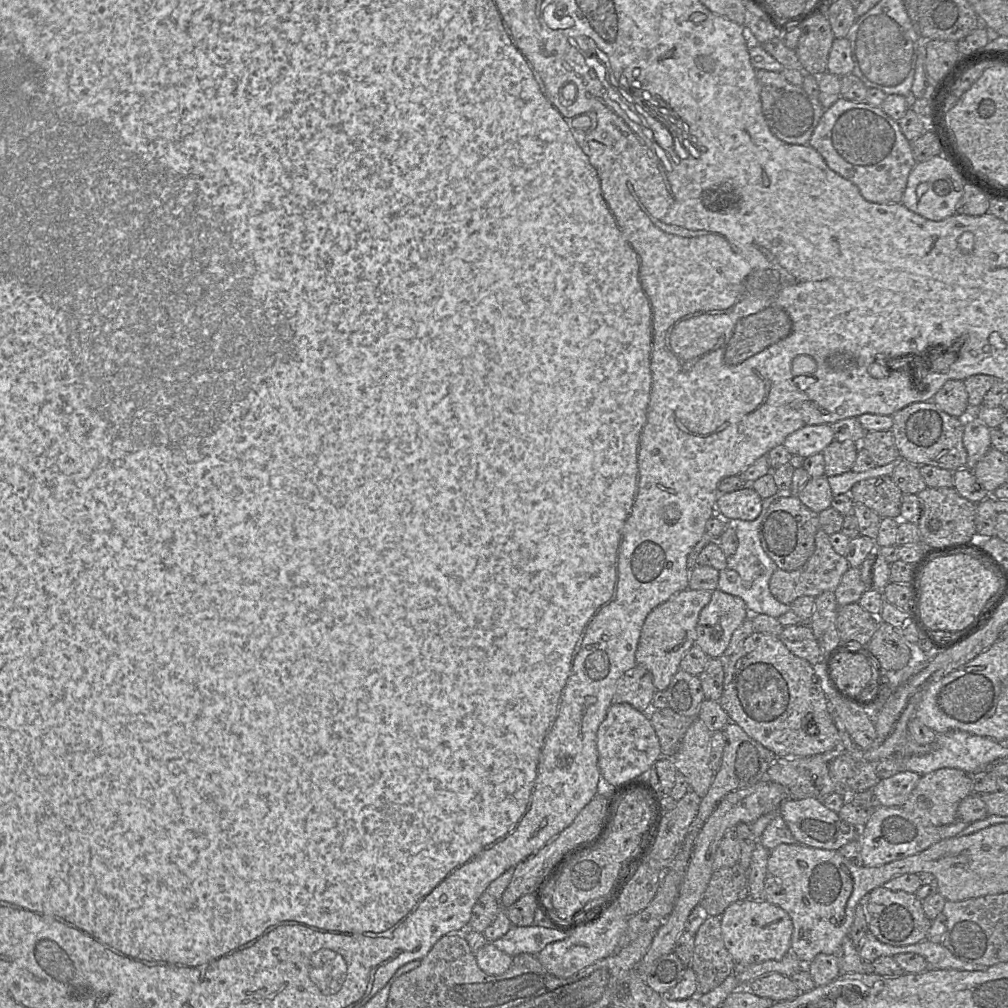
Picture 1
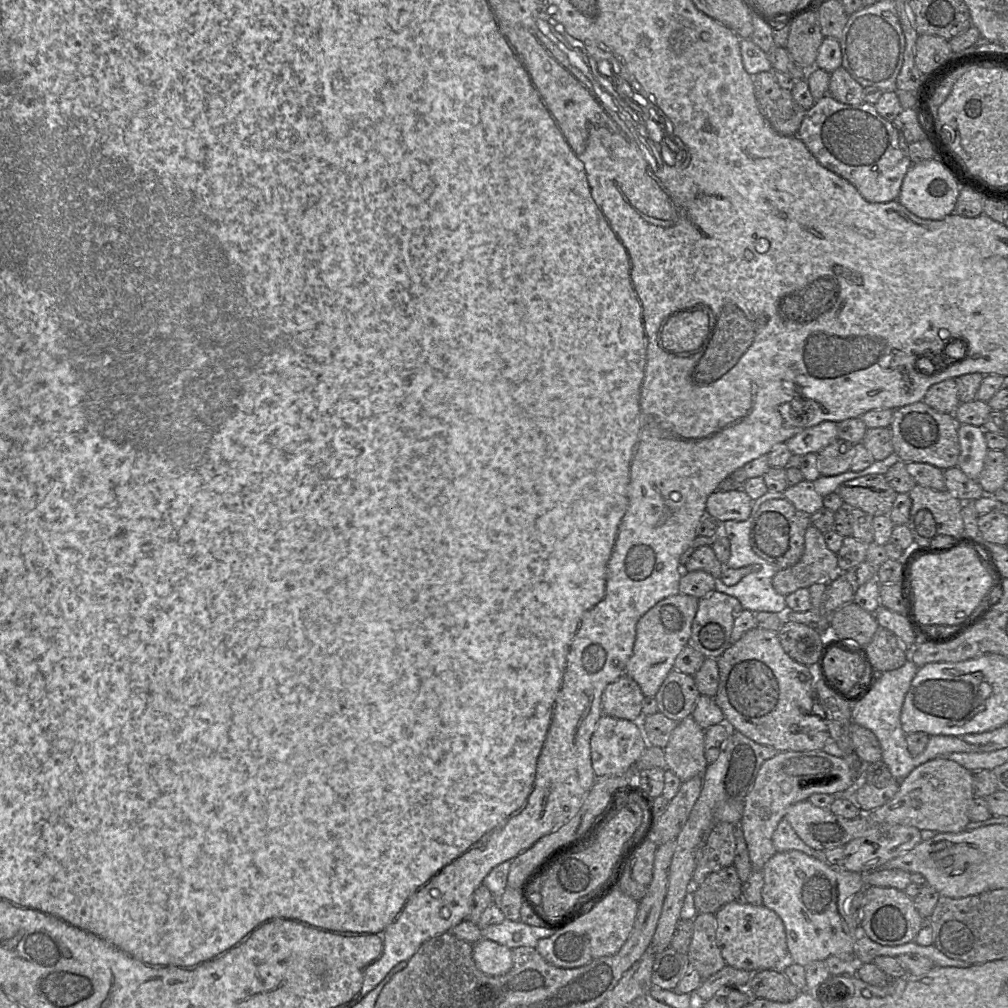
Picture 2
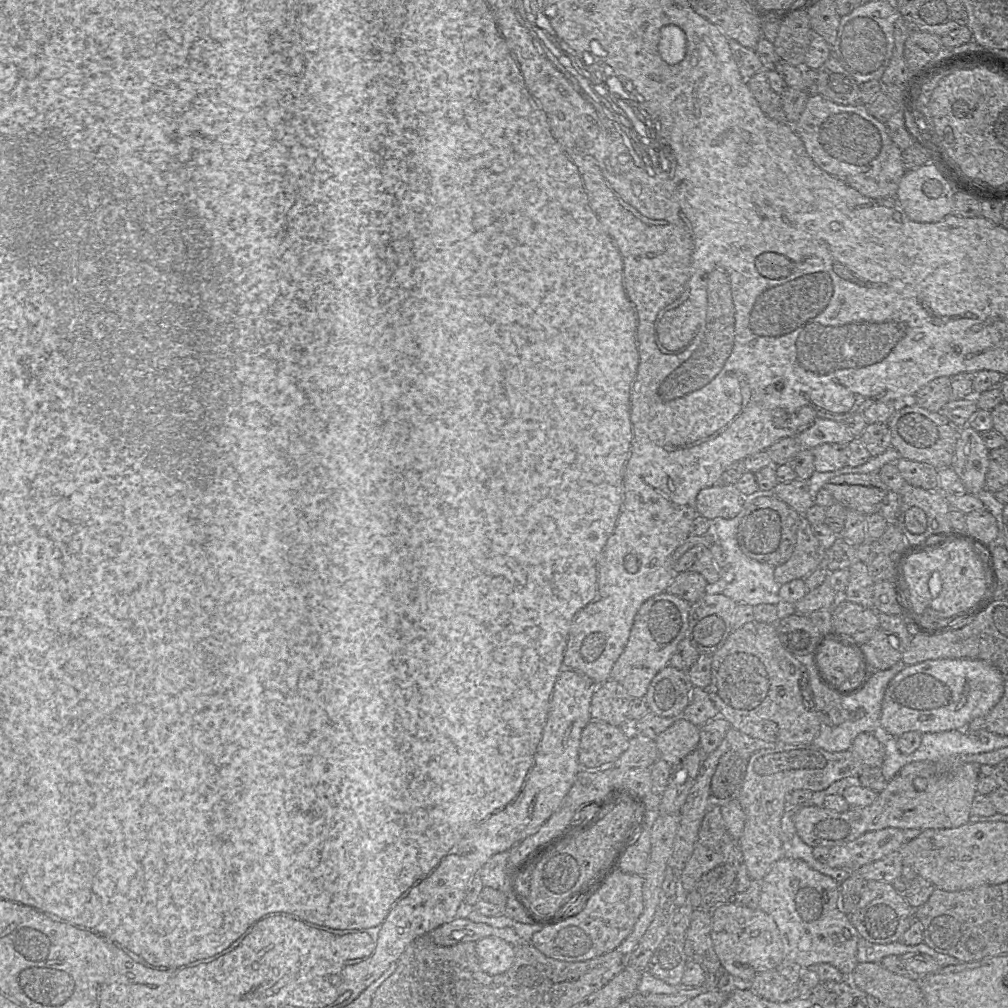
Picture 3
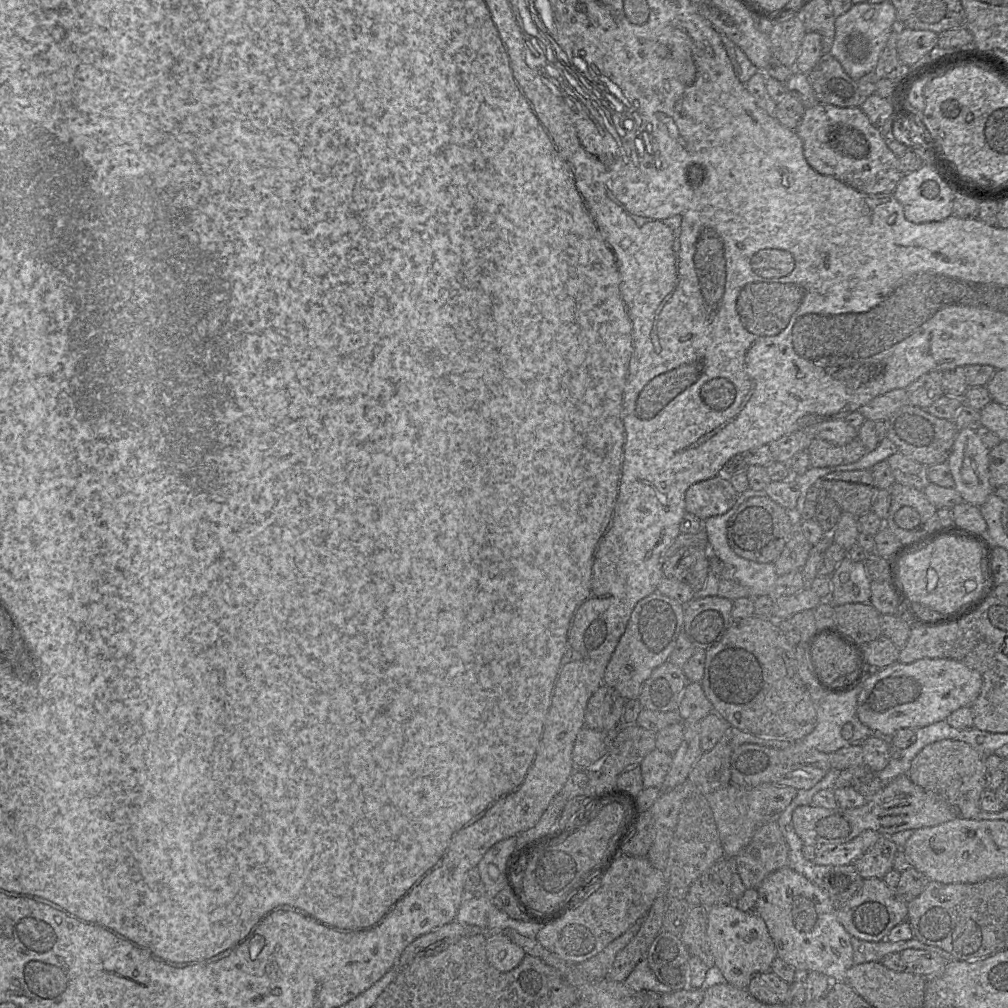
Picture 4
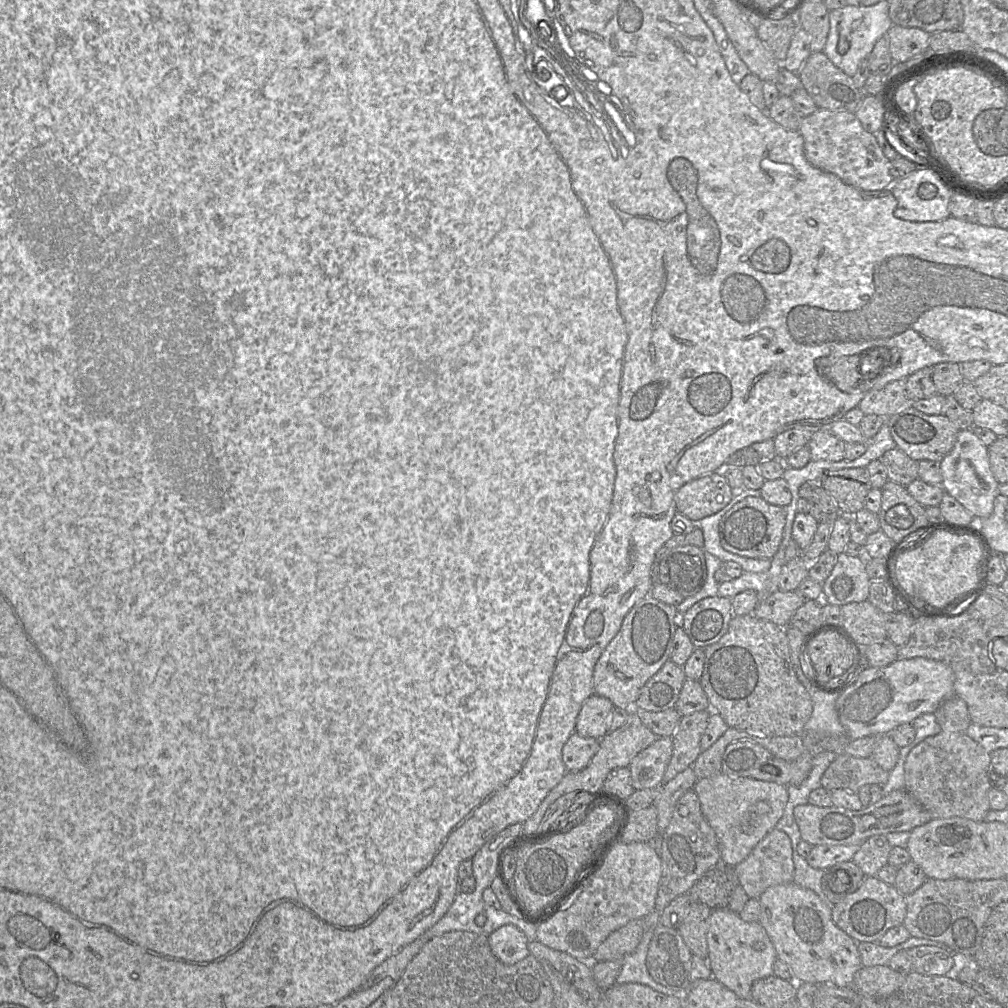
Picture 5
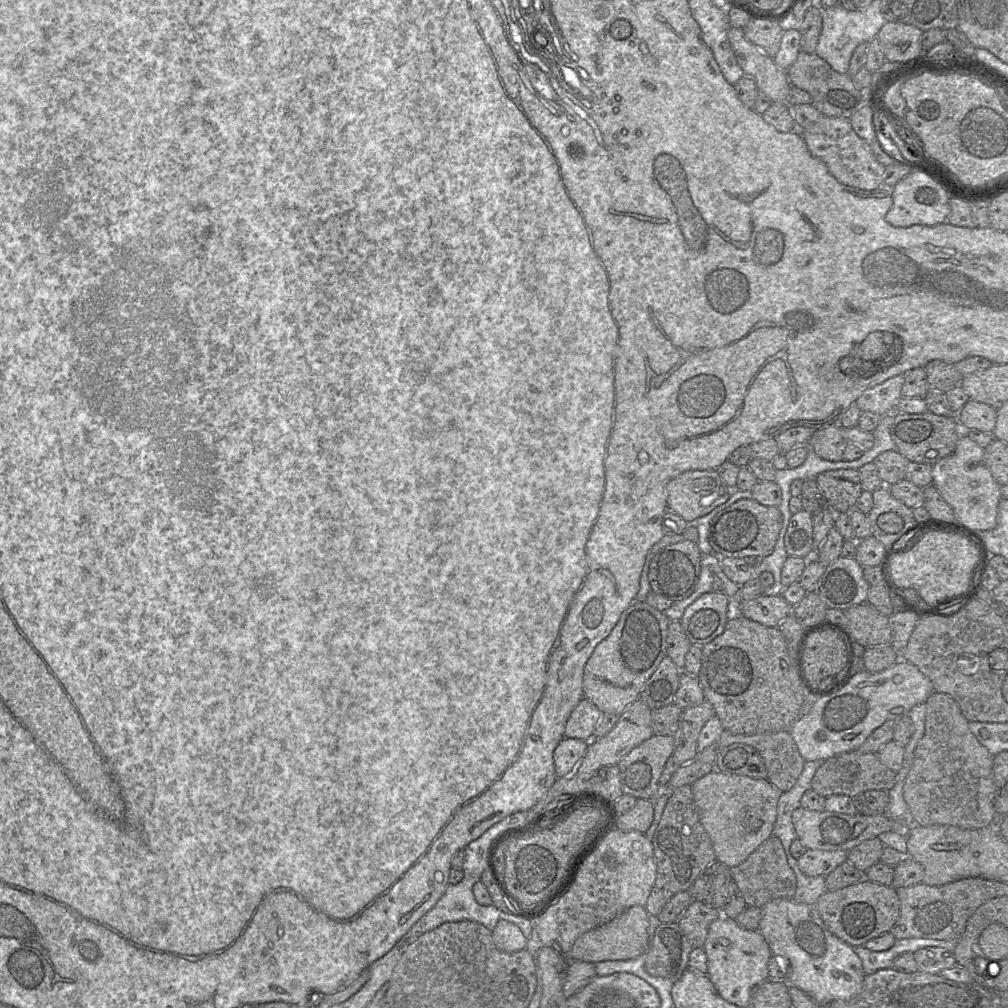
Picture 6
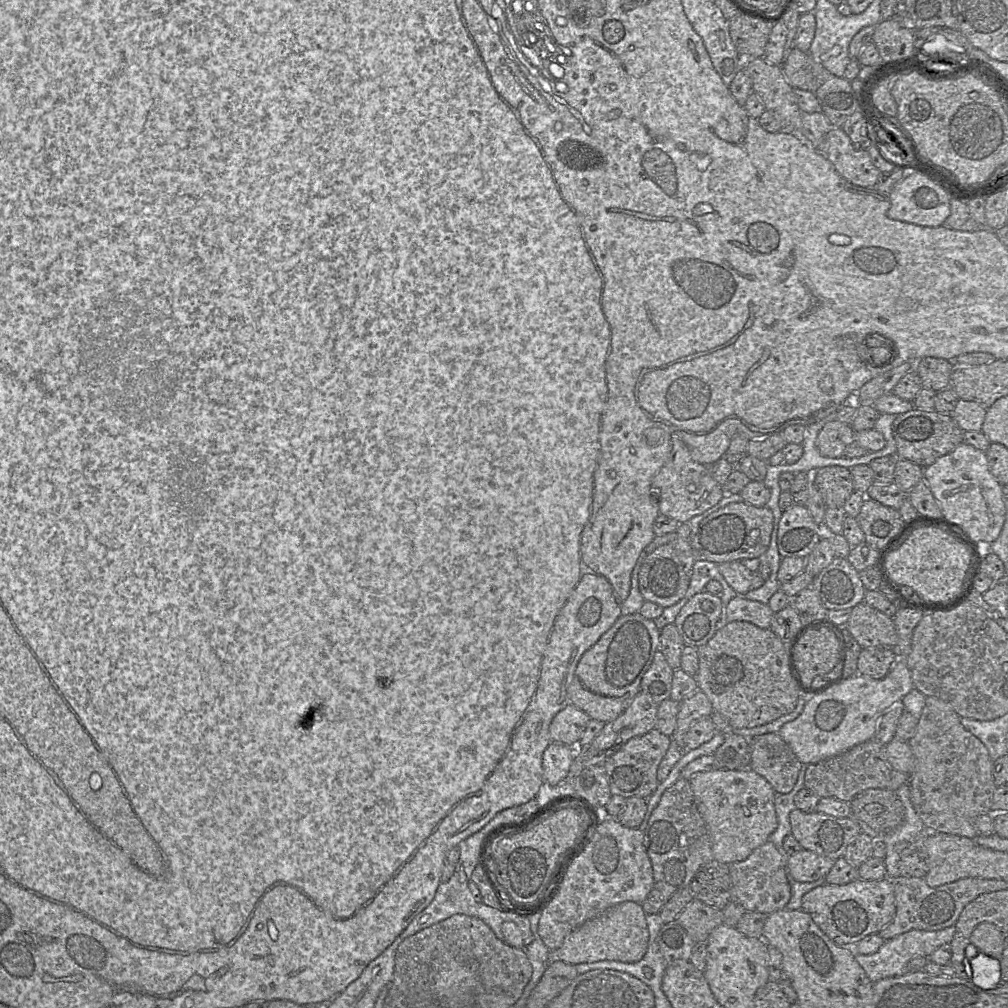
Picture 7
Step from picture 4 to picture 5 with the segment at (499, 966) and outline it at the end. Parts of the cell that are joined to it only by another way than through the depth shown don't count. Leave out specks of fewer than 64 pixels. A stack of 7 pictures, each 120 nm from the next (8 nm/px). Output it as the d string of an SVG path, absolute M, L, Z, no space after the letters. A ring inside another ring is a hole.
M507 924L488 936L495 957L505 965L513 965L529 955L528 939L516 926Z

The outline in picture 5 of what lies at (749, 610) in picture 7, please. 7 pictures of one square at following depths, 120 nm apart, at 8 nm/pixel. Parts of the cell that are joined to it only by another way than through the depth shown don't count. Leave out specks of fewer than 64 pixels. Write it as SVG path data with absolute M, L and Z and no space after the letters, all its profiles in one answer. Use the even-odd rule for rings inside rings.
M778 590L759 603L753 611L753 615L780 627L787 627L795 612L806 600L808 599L805 599L798 591Z

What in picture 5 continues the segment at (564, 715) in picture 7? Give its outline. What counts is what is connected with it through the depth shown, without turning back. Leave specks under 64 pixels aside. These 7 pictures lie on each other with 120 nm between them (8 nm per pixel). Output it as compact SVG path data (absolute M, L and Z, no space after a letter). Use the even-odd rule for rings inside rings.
M592 694L582 704L575 733L582 737L602 739L609 732L609 718L613 709L614 705L608 698Z

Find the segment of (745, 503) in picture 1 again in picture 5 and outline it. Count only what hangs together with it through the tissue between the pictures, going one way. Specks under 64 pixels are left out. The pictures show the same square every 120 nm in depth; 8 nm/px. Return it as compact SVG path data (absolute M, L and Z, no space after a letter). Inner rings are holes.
M713 472L681 486L674 495L674 501L677 512L698 522L720 511L732 497L732 488L724 474Z

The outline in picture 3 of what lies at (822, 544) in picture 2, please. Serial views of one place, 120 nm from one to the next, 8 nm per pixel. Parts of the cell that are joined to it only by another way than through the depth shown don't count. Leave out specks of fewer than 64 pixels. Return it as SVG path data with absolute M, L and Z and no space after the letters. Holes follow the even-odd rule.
M801 516L794 551L785 563L775 567L775 581L782 585L795 579L805 580L820 566L825 551L813 533L813 526Z

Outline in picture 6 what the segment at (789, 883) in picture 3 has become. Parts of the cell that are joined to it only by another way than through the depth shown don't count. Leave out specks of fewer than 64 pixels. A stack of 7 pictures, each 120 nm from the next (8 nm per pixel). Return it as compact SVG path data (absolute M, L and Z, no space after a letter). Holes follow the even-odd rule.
M778 898L767 902L761 909L762 917L758 930L766 940L773 956L782 961L786 968L786 982L790 986L802 990L819 1006L850 1000L861 992L865 978L861 959L852 946L826 928L815 905L798 903L793 898Z

